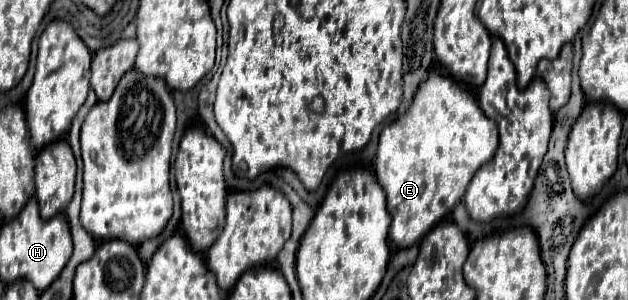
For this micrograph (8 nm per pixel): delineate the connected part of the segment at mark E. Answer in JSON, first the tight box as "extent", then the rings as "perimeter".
{"extent":[375,73,499,247],"perimeter":[[[431,73],[411,103],[409,111],[395,123],[387,125],[379,137],[375,155],[375,175],[383,191],[387,193],[387,211],[391,215],[389,241],[397,247],[411,247],[419,243],[449,211],[461,201],[469,181],[477,169],[489,163],[499,147],[499,131],[495,121],[489,121],[479,109],[475,97],[459,87],[451,77]]]}

